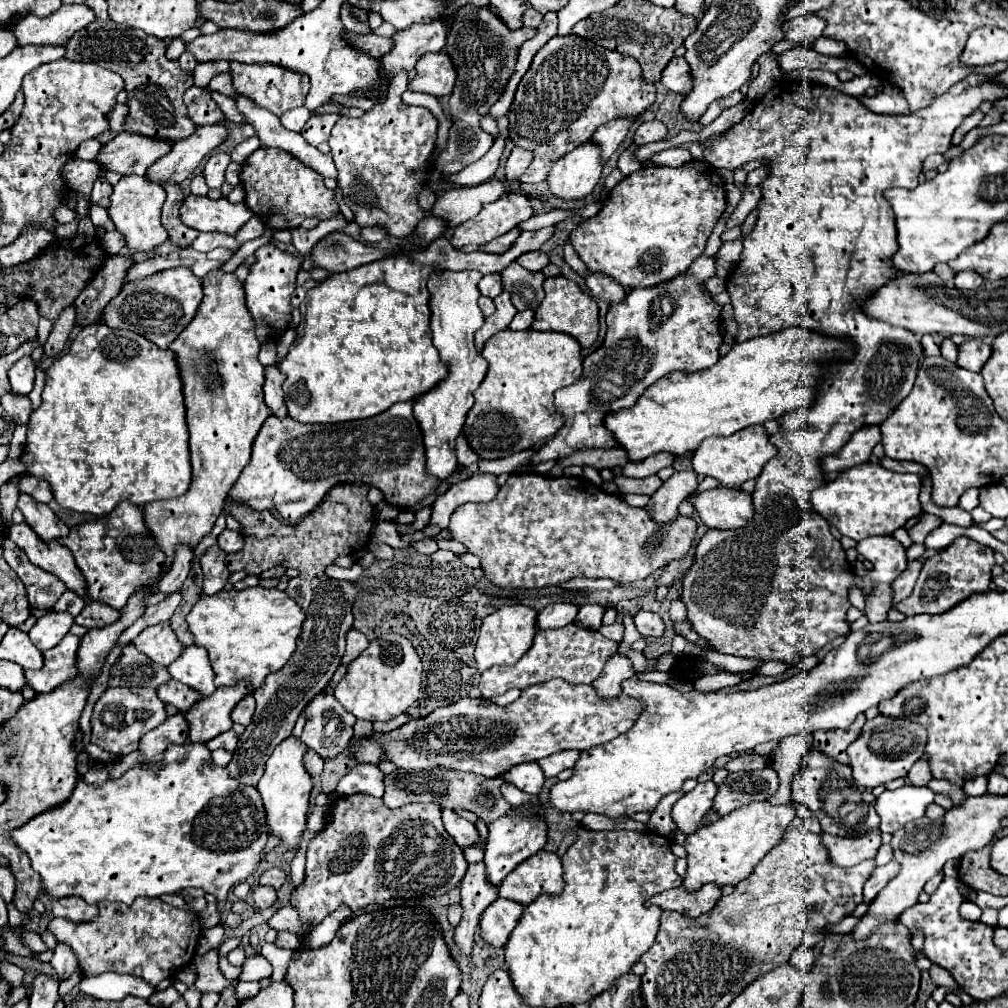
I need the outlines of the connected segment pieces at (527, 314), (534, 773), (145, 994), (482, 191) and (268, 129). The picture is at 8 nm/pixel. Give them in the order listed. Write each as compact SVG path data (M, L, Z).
M521 311L513 317L509 329L513 331L523 331L523 329L529 329L529 325L533 323L533 311Z
M521 763L521 765L515 765L513 769L509 769L505 775L503 775L505 781L511 781L513 785L517 785L521 791L529 793L529 795L539 795L541 787L543 787L543 771L537 763Z
M101 973L97 977L83 977L79 983L79 989L81 989L81 993L95 997L95 999L121 1001L127 995L149 999L155 991L161 991L169 985L171 985L169 979L161 981L157 987L151 987L141 977L121 975L121 973Z
M489 179L475 187L451 187L447 193L437 197L433 213L445 217L449 227L457 227L461 221L475 217L485 203L491 203L509 191L511 189L497 179Z
M235 95L233 99L235 99L235 105L237 105L239 113L243 113L245 121L255 127L257 137L261 139L263 147L285 149L285 151L293 153L301 163L305 163L311 169L315 169L317 173L321 173L323 177L337 179L337 167L333 165L333 157L329 153L325 155L317 147L309 145L301 137L301 133L285 129L277 115L269 113L267 109L261 109L261 107L253 105L253 101L249 101L249 97Z

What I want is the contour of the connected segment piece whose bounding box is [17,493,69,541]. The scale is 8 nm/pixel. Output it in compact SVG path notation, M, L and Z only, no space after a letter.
M21 493L17 509L25 515L25 521L31 525L31 529L43 541L51 541L55 537L59 539L59 537L67 537L69 535L69 527L49 509L49 505L37 503L33 497Z

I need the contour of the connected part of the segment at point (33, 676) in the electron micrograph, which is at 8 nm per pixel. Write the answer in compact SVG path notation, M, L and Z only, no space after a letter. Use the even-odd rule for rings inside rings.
M67 633L67 637L55 645L53 649L43 653L43 667L39 671L25 671L25 679L33 691L53 691L57 685L69 681L71 677L77 675L75 669L75 653L77 653L79 637Z

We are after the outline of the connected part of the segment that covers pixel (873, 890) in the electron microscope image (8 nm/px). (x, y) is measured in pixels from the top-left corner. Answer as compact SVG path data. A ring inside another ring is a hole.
M893 860L883 865L883 867L877 867L877 869L871 873L871 877L867 879L867 883L865 883L865 889L863 889L863 903L871 903L871 901L875 899L875 895L897 875L899 869L899 864Z

